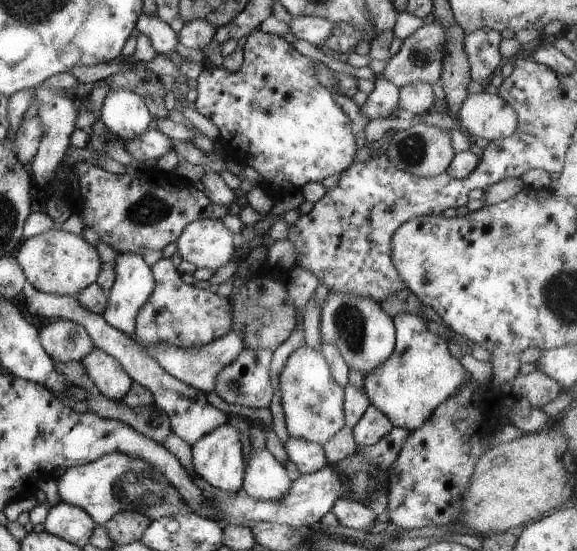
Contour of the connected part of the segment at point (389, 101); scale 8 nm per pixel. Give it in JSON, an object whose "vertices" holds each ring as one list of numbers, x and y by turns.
{"vertices":[[386,79,375,80,374,89,362,106,360,114,372,122,376,118,401,116,402,108,399,103,399,88]]}

